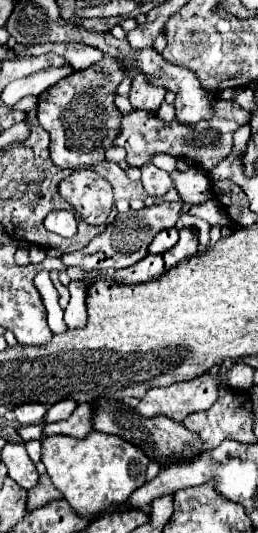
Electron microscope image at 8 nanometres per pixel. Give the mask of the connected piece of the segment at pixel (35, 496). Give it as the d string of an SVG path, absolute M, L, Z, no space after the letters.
M39 462L37 464L37 472L39 472L39 484L35 488L29 490L27 496L27 508L29 510L37 510L43 504L49 504L49 500L61 500L61 492L57 492L57 488L53 488L53 482L49 478L49 474L45 472L45 466Z

